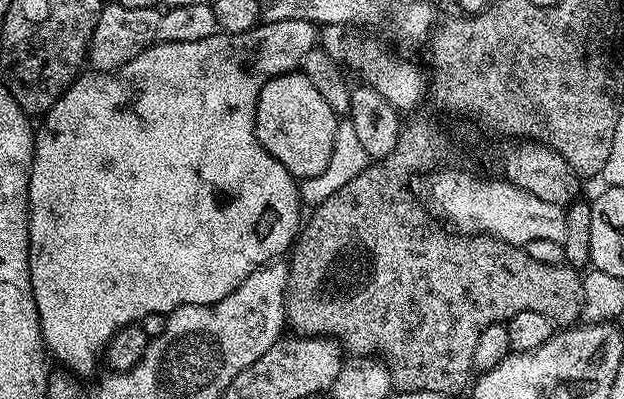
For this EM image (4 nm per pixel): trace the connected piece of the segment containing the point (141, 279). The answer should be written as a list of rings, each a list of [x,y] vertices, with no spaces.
[[[289,19],[281,25],[265,25],[259,23],[250,32],[216,35],[209,39],[201,39],[197,43],[169,43],[168,41],[155,43],[141,55],[137,55],[137,59],[133,59],[125,68],[114,73],[87,71],[76,77],[74,83],[61,95],[61,99],[57,99],[57,103],[53,103],[51,110],[43,114],[41,120],[38,122],[37,132],[35,133],[35,154],[33,155],[31,174],[29,175],[29,183],[27,184],[27,230],[29,231],[29,239],[31,240],[29,243],[29,275],[31,276],[33,299],[37,303],[37,315],[39,316],[41,331],[43,332],[43,344],[48,354],[52,358],[56,357],[63,364],[60,366],[66,372],[80,379],[93,376],[95,368],[101,365],[101,354],[106,350],[107,345],[117,331],[121,331],[127,325],[140,323],[147,315],[157,315],[158,313],[166,315],[172,313],[179,305],[212,305],[213,303],[217,303],[221,299],[225,299],[225,295],[232,293],[249,275],[253,275],[253,271],[257,271],[265,265],[272,264],[276,259],[282,258],[279,256],[283,252],[284,256],[294,246],[301,232],[301,217],[299,221],[299,209],[301,210],[299,186],[296,178],[291,176],[288,169],[277,159],[273,159],[273,155],[269,155],[269,151],[265,151],[265,147],[257,139],[257,135],[255,134],[255,112],[257,111],[257,99],[261,95],[265,83],[269,83],[280,73],[296,72],[302,66],[303,60],[309,55],[311,49],[316,48],[316,45],[316,26],[310,25],[308,21],[302,21],[301,19]]]

